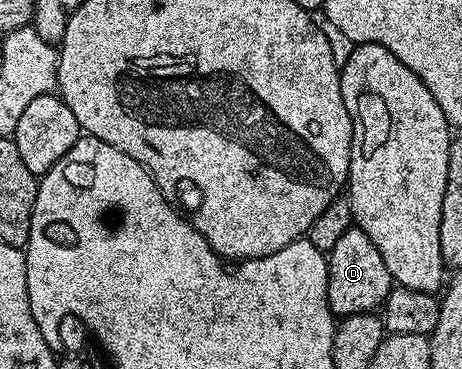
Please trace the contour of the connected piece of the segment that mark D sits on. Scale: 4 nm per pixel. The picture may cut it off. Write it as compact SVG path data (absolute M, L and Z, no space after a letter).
M356 226L349 228L347 234L343 234L343 238L339 238L339 242L335 242L335 246L332 252L328 253L327 259L329 262L327 298L334 317L344 318L360 312L373 312L384 305L385 299L389 297L390 288L394 287L394 282L387 266L383 266L383 254L379 254L379 250L375 250L375 242L371 242L371 238L367 234L363 234L361 228Z

